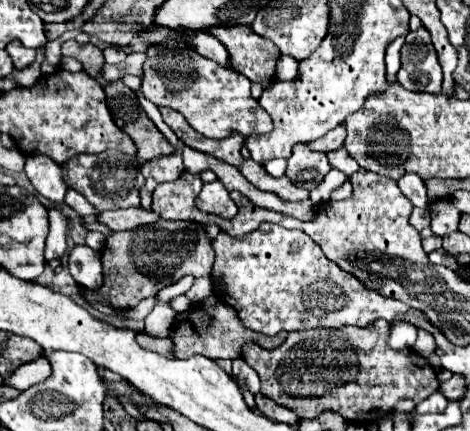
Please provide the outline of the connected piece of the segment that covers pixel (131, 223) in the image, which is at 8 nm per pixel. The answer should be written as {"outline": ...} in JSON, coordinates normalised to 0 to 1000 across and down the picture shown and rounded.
{"outline":[[[279,478],[279,483],[253,483],[253,487],[228,487],[206,501],[211,515],[228,520],[236,534],[283,534],[309,520],[321,520],[338,506],[330,487],[304,487],[300,478]]]}

